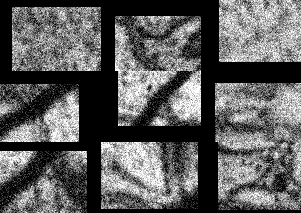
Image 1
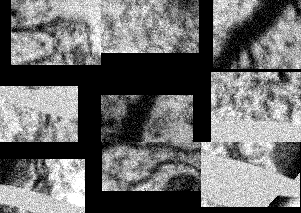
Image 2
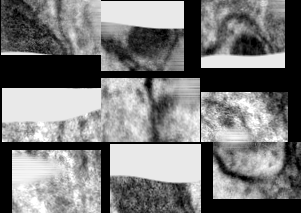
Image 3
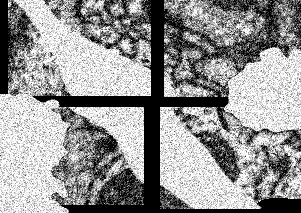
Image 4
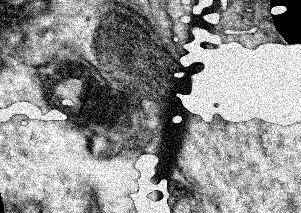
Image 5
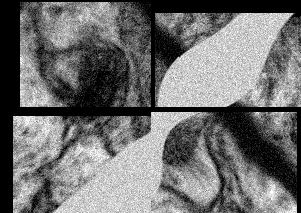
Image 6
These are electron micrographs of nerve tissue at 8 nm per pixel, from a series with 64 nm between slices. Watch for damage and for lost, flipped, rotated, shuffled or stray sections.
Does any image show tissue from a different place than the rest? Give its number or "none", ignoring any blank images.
4

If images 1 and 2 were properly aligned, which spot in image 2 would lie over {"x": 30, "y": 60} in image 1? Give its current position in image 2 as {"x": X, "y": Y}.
{"x": 229, "y": 106}

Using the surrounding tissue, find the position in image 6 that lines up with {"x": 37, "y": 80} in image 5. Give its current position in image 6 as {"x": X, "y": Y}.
{"x": 29, "y": 57}

